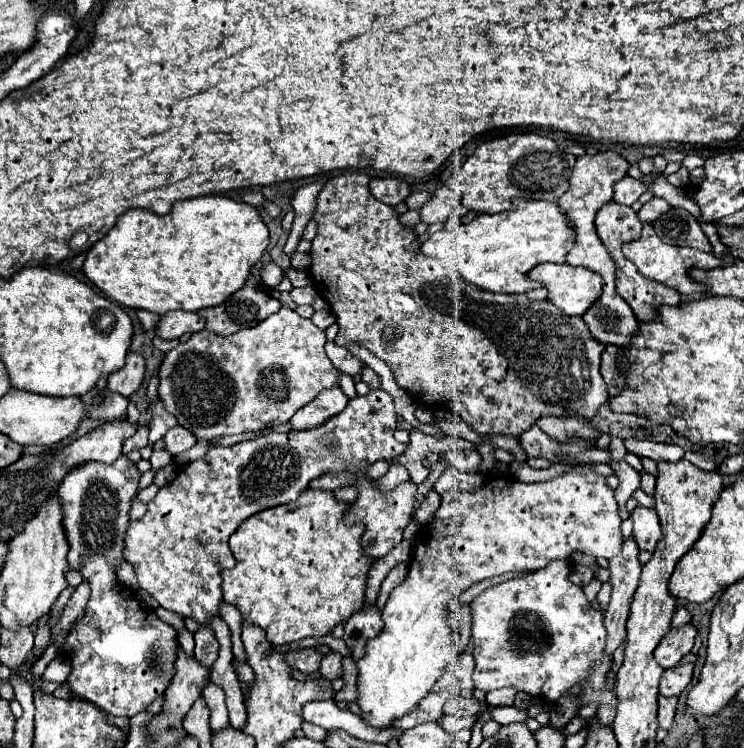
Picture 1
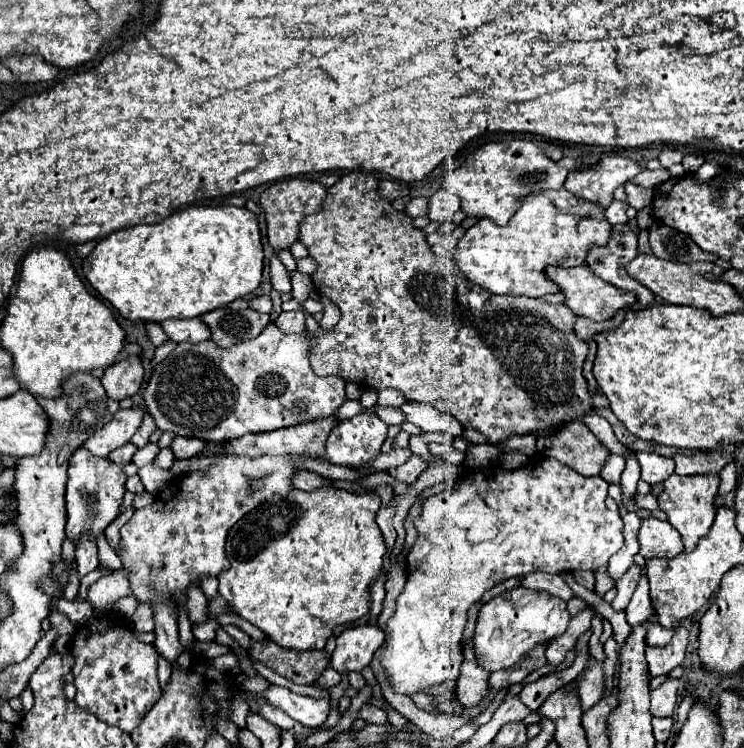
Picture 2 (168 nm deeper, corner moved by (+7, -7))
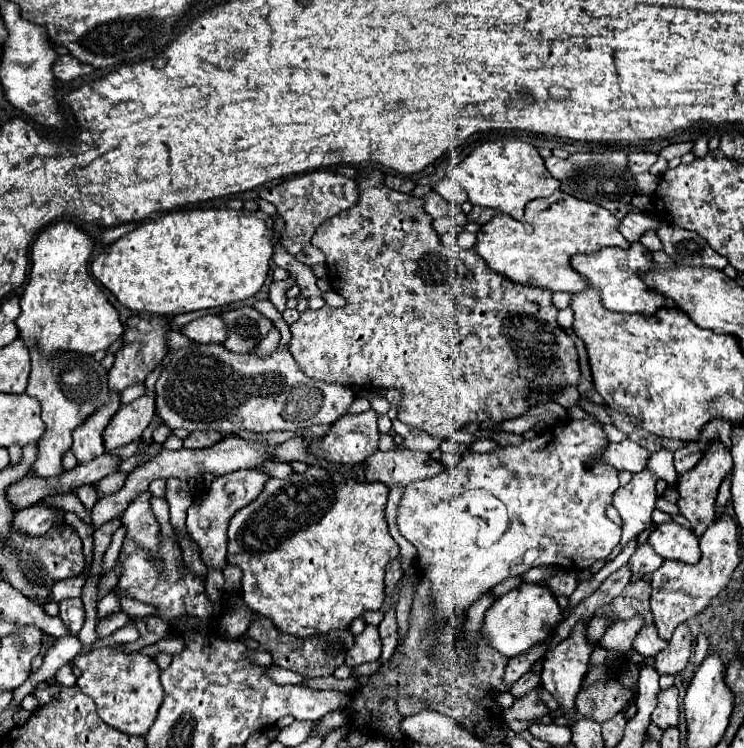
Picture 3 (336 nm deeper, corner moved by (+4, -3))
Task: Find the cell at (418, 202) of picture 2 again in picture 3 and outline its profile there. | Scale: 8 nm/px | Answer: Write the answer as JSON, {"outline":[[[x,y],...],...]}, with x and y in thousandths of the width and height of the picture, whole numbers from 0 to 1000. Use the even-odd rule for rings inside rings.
{"outline":[[[577,258],[571,261],[571,282],[582,290],[582,293],[590,293],[590,290],[598,290],[601,287],[601,269],[590,261],[590,258]]]}

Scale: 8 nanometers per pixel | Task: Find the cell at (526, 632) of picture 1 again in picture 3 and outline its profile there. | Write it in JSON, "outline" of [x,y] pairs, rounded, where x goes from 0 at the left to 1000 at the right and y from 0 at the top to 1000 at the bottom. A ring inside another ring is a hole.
{"outline":[[[700,779],[695,787],[665,801],[665,806],[652,820],[652,833],[647,844],[671,873],[676,873],[679,878],[692,878],[708,870],[711,865],[730,860],[743,844],[743,838],[751,833],[751,825],[754,825],[754,811],[749,809],[738,787],[727,782]]]}

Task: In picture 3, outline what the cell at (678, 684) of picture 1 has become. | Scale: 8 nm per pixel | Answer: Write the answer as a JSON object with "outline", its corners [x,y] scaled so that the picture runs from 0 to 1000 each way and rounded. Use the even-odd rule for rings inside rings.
{"outline":[[[899,918],[899,921],[886,926],[886,940],[883,940],[883,948],[878,951],[875,961],[891,977],[897,972],[910,972],[910,967],[913,967],[913,937],[910,937],[910,921],[907,918]]]}

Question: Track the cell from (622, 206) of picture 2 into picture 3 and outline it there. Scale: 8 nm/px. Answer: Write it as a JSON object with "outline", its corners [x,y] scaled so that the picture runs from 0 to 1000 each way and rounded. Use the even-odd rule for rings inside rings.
{"outline":[[[848,282],[832,301],[835,314],[845,322],[853,325],[862,320],[862,314],[867,309],[883,309],[886,306],[886,293],[880,287],[870,287],[870,285],[853,285]]]}

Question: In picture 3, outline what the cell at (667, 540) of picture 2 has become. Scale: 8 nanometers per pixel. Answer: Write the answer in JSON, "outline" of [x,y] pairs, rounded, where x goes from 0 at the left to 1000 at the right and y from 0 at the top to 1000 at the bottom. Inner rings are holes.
{"outline":[[[907,697],[883,702],[883,707],[872,715],[872,729],[891,747],[929,753],[929,755],[942,747],[940,718],[929,707],[921,707]]]}

